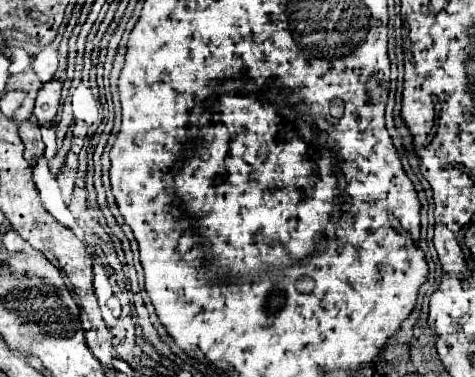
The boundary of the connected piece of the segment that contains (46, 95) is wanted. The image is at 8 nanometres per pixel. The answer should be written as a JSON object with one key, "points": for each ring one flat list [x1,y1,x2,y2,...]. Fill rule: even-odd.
{"points":[[50,79,38,91,34,115,36,115,36,121,40,125,54,121,54,115,58,111,58,103,60,103,60,91,62,91,62,83,58,79]]}

